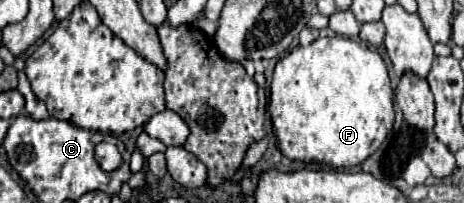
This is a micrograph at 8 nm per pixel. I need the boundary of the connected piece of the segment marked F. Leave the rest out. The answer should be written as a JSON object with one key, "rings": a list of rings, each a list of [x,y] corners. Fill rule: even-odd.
{"rings":[[[345,36],[319,38],[309,46],[297,46],[283,56],[273,70],[271,82],[271,122],[283,156],[301,162],[323,162],[333,168],[349,168],[367,160],[393,128],[393,90],[385,60],[369,46]]]}

